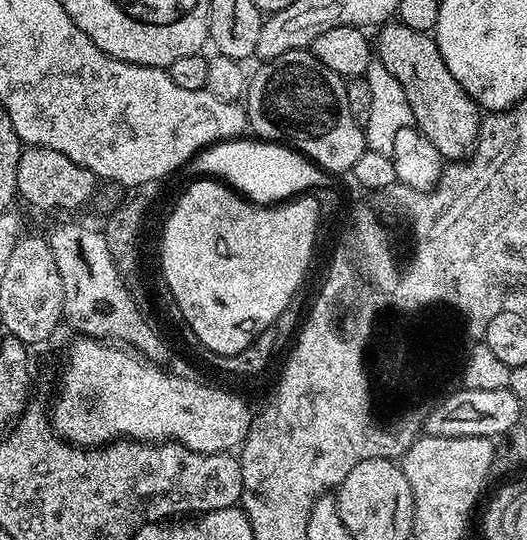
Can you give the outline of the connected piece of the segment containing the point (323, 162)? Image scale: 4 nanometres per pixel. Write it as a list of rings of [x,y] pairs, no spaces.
[[[310,49],[290,50],[276,58],[266,59],[256,74],[250,75],[245,91],[247,124],[256,139],[286,144],[322,166],[332,175],[346,175],[357,164],[357,160],[368,149],[364,127],[353,120],[349,112],[347,82],[333,68],[325,68],[321,60]]]

